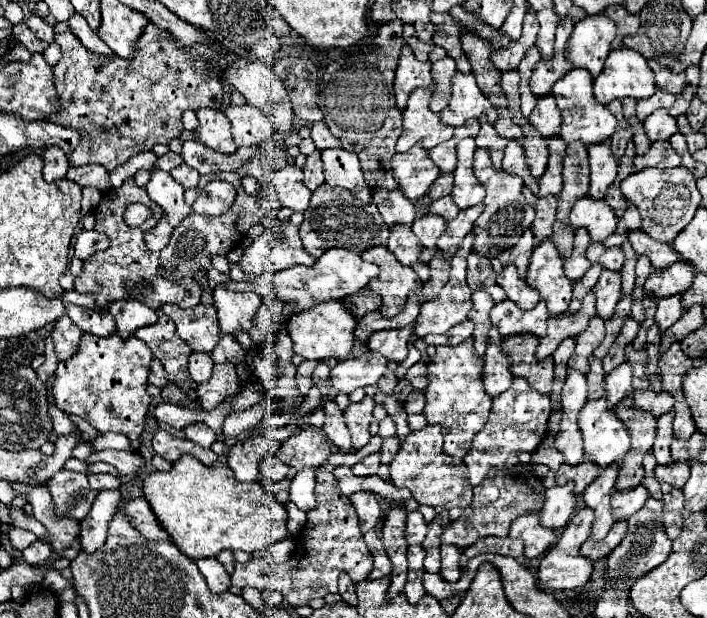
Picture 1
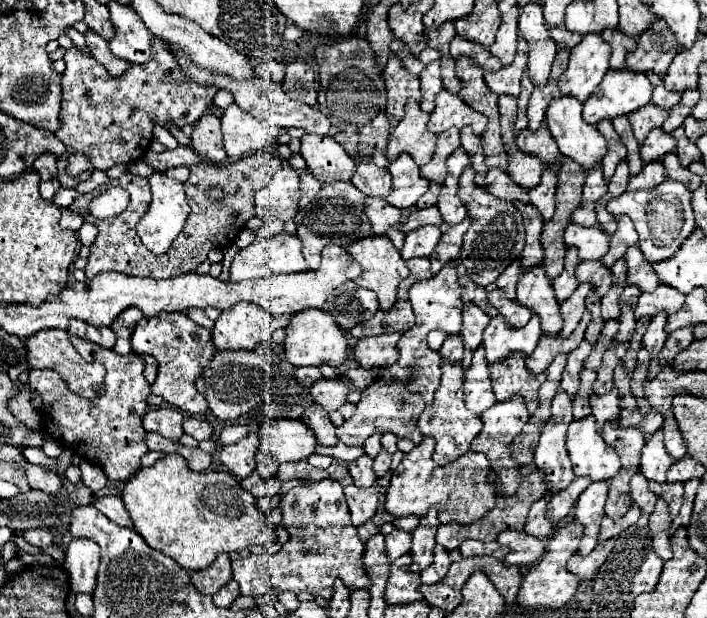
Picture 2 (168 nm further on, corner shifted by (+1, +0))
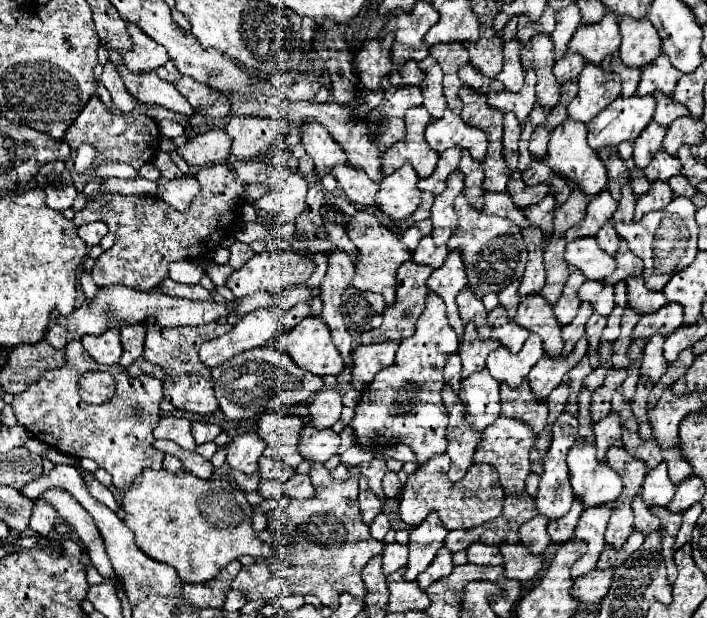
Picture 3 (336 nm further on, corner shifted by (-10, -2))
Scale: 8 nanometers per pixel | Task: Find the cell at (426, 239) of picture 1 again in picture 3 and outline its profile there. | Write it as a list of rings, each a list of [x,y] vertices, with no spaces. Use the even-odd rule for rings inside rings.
[[[427,236],[419,242],[419,246],[415,248],[411,260],[415,264],[425,264],[425,266],[431,266],[435,270],[435,268],[443,266],[445,258],[447,258],[447,248],[445,246],[435,246],[433,238]]]

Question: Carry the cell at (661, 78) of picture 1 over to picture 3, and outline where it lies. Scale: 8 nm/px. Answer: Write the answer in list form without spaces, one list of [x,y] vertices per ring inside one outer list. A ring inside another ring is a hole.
[[[657,94],[657,110],[655,110],[653,122],[661,126],[671,126],[671,122],[679,116],[687,116],[687,108],[683,104],[675,104],[673,98]]]

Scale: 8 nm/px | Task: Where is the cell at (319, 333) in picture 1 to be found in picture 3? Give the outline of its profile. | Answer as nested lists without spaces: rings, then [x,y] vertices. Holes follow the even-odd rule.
[[[309,316],[301,320],[295,328],[281,336],[281,346],[285,352],[311,374],[337,376],[343,370],[343,360],[331,342],[331,332],[321,318]]]

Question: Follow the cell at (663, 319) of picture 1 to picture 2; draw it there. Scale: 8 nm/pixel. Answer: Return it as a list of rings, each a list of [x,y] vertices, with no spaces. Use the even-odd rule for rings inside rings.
[[[660,312],[660,314],[656,314],[652,320],[650,320],[650,326],[648,326],[648,330],[646,330],[646,334],[644,334],[644,338],[642,338],[642,346],[646,346],[648,348],[648,352],[654,356],[654,354],[658,354],[660,352],[660,348],[664,346],[664,342],[666,342],[666,332],[664,332],[664,324],[666,324],[666,318],[668,318],[668,314],[666,312]]]

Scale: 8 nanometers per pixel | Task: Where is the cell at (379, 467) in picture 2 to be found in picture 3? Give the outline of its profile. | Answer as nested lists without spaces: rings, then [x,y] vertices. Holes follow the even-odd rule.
[[[387,472],[385,478],[383,478],[383,492],[385,492],[385,498],[395,498],[399,496],[401,492],[401,482],[397,478],[395,472]]]

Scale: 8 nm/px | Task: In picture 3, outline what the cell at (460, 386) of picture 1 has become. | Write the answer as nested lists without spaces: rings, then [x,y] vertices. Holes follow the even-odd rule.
[[[445,386],[441,392],[443,404],[447,408],[447,416],[449,416],[449,428],[447,428],[447,454],[451,458],[451,470],[449,470],[449,480],[451,482],[459,482],[465,472],[469,470],[469,466],[473,464],[473,454],[479,446],[479,438],[481,434],[475,432],[467,422],[465,422],[465,412],[463,412],[463,404],[459,402],[459,396]]]

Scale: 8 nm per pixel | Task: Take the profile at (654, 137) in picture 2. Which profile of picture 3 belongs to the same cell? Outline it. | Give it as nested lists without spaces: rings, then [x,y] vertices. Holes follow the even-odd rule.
[[[659,150],[645,168],[645,178],[649,182],[657,182],[657,180],[667,182],[671,176],[677,174],[681,174],[681,162],[677,156],[669,156],[665,150]]]

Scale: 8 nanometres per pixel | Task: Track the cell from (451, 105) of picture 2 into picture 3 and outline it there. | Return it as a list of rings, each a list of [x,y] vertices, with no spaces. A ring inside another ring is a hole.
[[[447,110],[443,114],[443,118],[433,120],[427,130],[425,130],[425,140],[431,146],[431,150],[435,152],[445,152],[451,146],[461,146],[465,150],[469,150],[471,158],[481,162],[485,158],[487,152],[487,136],[483,130],[467,126],[461,116],[451,114],[451,110]]]

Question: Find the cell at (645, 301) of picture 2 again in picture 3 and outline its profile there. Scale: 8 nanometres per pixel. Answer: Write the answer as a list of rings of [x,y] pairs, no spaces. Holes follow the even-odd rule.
[[[667,304],[653,314],[641,316],[639,324],[633,328],[631,340],[649,340],[655,334],[669,336],[683,324],[683,308],[679,304]]]

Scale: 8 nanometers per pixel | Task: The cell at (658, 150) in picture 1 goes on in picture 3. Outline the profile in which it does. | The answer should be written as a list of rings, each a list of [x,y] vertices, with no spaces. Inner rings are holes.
[[[653,182],[649,192],[643,194],[637,200],[637,208],[635,208],[635,220],[643,218],[643,214],[651,212],[651,210],[663,210],[663,206],[667,206],[667,202],[671,202],[673,194],[667,182]]]

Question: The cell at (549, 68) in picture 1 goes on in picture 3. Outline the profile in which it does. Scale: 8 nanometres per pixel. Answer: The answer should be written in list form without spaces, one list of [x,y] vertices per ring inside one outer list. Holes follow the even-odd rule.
[[[539,126],[533,132],[531,142],[529,142],[529,152],[531,152],[531,158],[533,160],[547,158],[547,138],[549,138],[549,132],[545,130],[545,126]]]

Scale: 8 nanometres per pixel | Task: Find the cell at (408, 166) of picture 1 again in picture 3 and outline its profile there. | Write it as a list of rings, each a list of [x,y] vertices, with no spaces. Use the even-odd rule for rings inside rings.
[[[403,164],[391,176],[385,176],[375,196],[375,206],[391,220],[405,220],[413,214],[421,200],[417,190],[417,174],[409,164]]]

